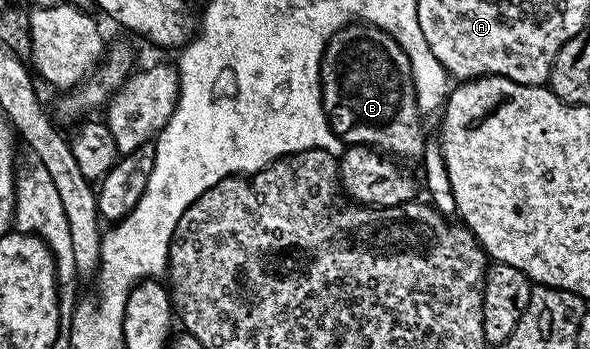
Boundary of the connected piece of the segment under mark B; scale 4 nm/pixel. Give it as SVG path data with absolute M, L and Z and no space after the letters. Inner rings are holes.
M360 21L349 24L348 27L340 27L340 29L331 36L329 44L325 46L325 56L321 59L321 103L325 107L325 113L329 116L329 128L334 135L340 137L346 144L363 143L372 145L382 153L388 153L393 157L401 157L397 155L417 155L424 156L425 144L427 136L421 128L422 112L417 109L417 94L415 93L415 85L413 84L413 74L411 73L411 61L407 57L407 53L394 41L388 31L383 31L378 27L370 27L368 23Z

